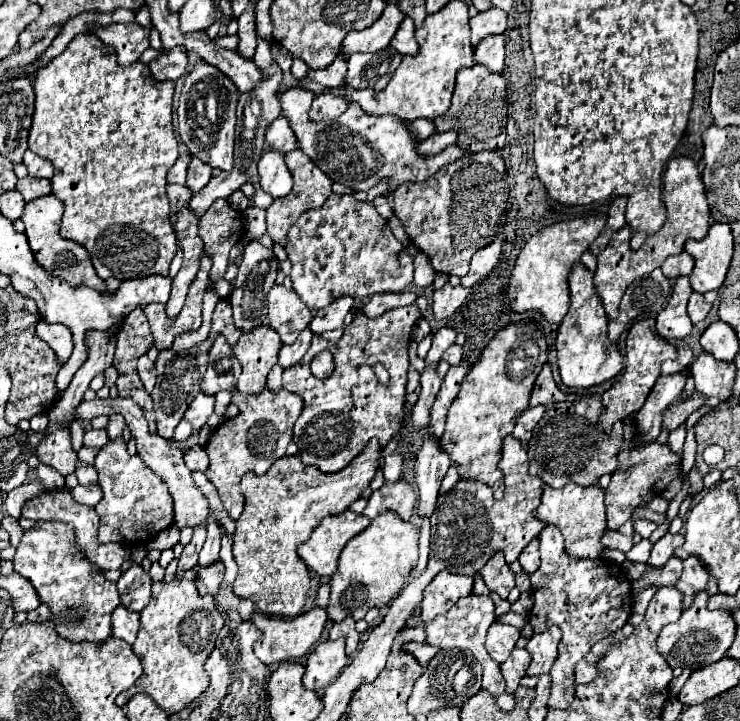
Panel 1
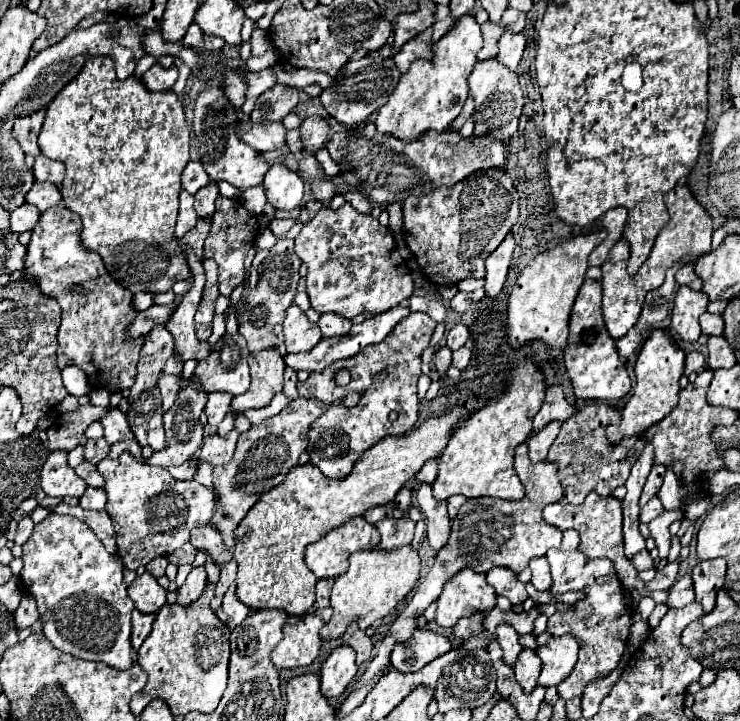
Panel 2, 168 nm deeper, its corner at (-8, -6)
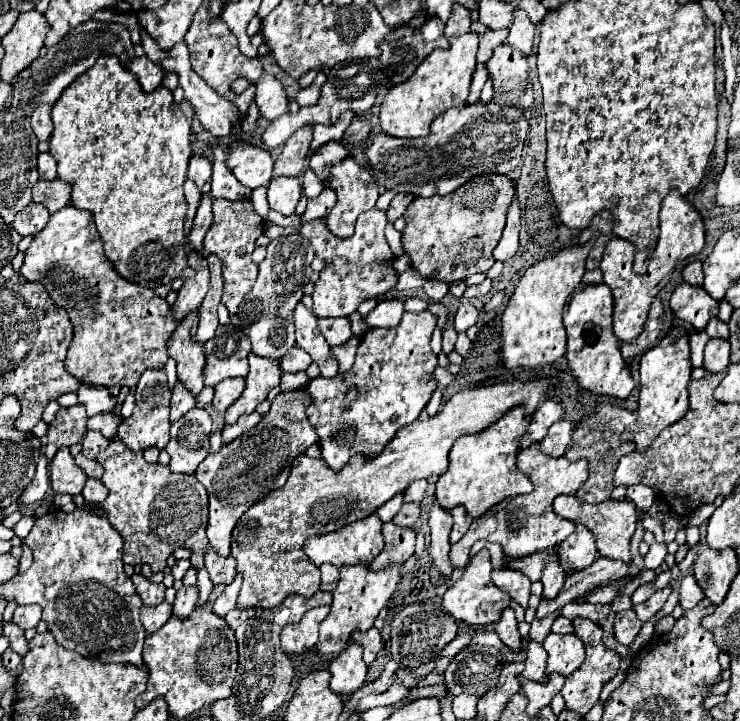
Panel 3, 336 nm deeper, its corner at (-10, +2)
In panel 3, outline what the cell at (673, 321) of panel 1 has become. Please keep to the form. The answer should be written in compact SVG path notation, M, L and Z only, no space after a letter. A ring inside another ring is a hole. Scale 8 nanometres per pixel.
M680 284L670 298L672 312L690 322L696 330L704 330L708 320L718 314L718 302L710 298L704 288L696 288L692 284Z

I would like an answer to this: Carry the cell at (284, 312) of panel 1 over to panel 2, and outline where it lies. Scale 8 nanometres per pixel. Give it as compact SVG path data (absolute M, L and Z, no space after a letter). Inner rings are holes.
M292 304L286 310L282 326L284 326L284 338L286 338L284 346L286 346L288 354L308 352L322 338L322 332L318 330L318 326L314 322L310 322L308 316L296 304Z

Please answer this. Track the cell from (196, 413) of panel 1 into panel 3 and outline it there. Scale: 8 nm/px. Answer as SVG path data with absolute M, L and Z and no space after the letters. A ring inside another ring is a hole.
M230 378L230 380L222 380L222 382L214 388L214 390L216 390L214 402L212 402L214 410L224 412L230 404L234 404L234 402L240 398L240 394L244 392L244 386L246 386L246 378Z

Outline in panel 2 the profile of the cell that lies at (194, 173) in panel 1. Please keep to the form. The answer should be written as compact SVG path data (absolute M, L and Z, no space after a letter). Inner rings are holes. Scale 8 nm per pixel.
M208 182L204 188L200 188L196 194L194 194L194 210L196 210L196 214L200 216L200 218L204 218L204 216L212 216L214 214L214 202L216 202L216 198L220 196L220 192L218 192L218 184L216 182Z

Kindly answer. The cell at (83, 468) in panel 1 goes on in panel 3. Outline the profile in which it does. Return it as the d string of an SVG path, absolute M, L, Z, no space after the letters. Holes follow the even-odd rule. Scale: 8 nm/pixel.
M78 454L74 460L76 460L76 464L84 470L84 474L86 474L88 478L102 478L104 470L102 470L102 466L100 466L96 460L88 460L88 458L84 458L84 454Z

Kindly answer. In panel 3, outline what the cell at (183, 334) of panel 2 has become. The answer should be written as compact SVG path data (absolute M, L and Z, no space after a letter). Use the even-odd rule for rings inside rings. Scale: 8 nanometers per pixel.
M196 314L186 316L168 340L168 354L170 354L170 358L176 360L178 380L184 384L184 388L192 396L200 394L200 390L204 388L204 372L202 370L206 366L204 348L202 348L202 344L196 344L190 334L194 320L196 320Z

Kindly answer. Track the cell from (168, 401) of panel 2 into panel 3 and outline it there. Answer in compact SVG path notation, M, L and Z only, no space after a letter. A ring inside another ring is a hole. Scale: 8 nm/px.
M176 382L174 390L172 390L172 400L170 400L170 408L172 408L172 412L170 412L170 422L180 420L188 410L194 408L194 404L196 404L196 400L192 398L192 394L188 394L188 392L184 390L184 386L180 386L180 384Z

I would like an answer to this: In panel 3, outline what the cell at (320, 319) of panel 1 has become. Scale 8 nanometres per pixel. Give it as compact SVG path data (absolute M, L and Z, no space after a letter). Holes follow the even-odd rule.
M320 318L318 328L330 346L342 346L352 336L348 318Z

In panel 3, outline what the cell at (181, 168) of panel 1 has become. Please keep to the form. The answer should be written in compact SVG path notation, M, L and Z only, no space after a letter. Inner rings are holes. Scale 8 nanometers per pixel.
M192 156L188 178L202 190L202 194L210 194L210 178L212 178L212 162L204 156Z

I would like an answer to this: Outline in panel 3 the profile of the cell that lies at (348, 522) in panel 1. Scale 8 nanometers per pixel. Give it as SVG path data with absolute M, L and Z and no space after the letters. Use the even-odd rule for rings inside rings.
M372 514L364 520L358 520L354 524L348 524L336 532L330 532L326 536L316 536L316 538L308 538L308 542L304 544L304 554L310 558L312 564L320 566L324 562L330 562L334 566L344 566L344 564L370 564L384 546L382 540L382 520Z

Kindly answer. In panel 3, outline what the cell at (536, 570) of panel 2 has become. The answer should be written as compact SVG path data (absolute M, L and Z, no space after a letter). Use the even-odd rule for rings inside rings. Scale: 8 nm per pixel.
M550 562L550 564L546 566L544 574L542 574L542 584L544 584L544 594L542 594L542 598L546 598L546 600L556 598L556 596L560 594L562 586L564 586L564 580L566 580L566 576L564 576L562 568L560 568L556 562Z

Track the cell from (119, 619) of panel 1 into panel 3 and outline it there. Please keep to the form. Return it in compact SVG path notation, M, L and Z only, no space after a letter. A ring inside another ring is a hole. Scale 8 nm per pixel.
M166 600L162 604L158 604L158 606L152 606L152 608L142 606L142 610L140 610L140 618L144 622L146 634L152 634L158 628L162 628L168 622L170 616L172 616L172 604L168 604Z

